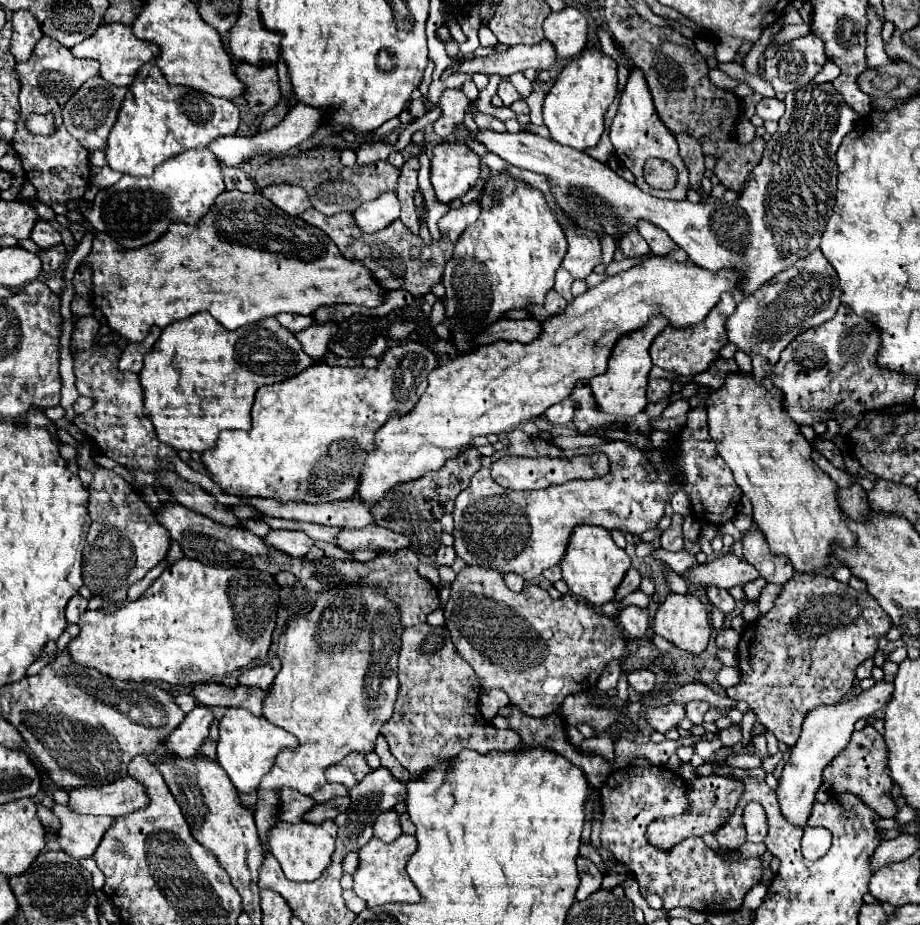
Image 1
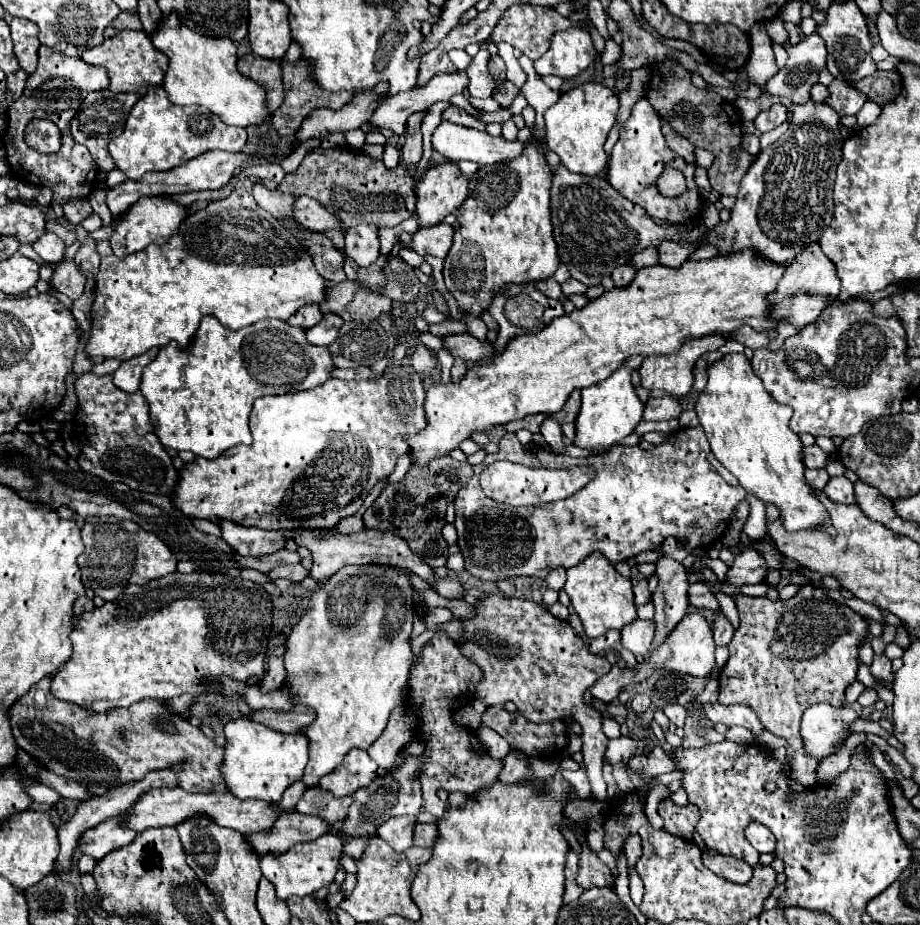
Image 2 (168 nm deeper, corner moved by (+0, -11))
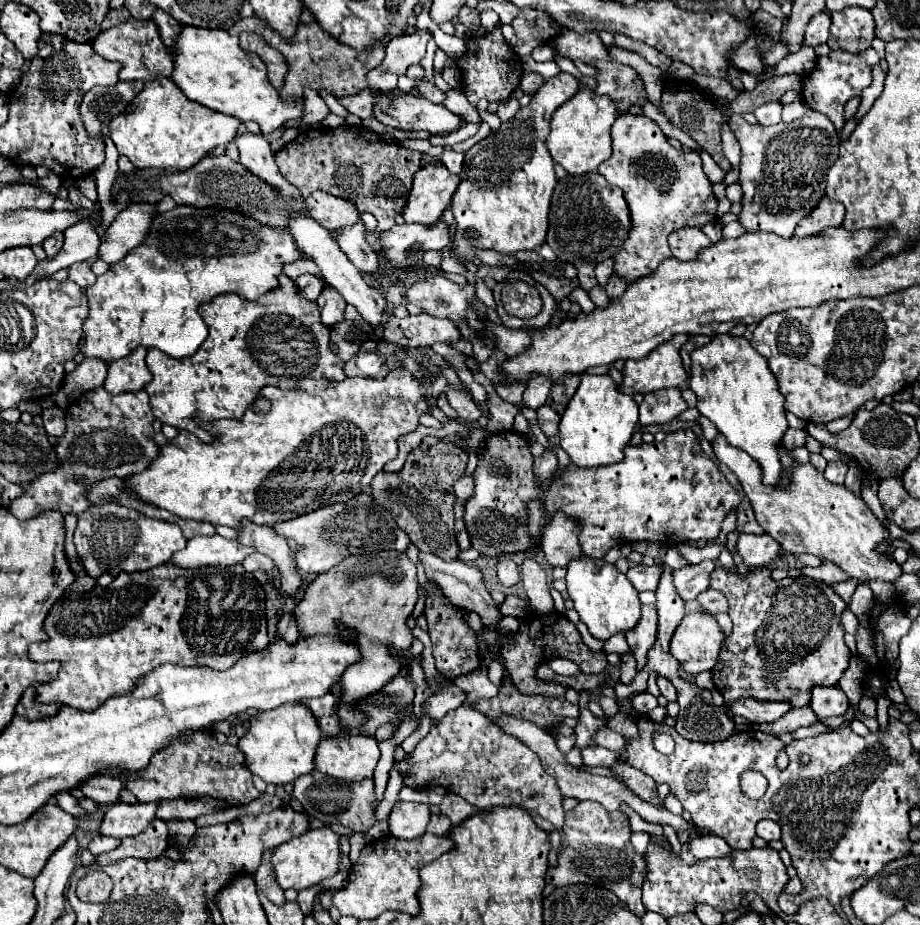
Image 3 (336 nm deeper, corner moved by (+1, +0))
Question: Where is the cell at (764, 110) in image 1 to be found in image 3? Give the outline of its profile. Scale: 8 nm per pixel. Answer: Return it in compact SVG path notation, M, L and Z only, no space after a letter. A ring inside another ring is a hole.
M766 102L766 104L762 104L762 106L758 106L754 110L754 116L758 118L758 122L762 126L772 126L772 124L782 122L780 112L782 112L782 104L780 102Z

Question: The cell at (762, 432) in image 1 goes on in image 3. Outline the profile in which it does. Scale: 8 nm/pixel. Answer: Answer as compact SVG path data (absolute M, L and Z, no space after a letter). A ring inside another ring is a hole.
M714 334L708 344L692 350L690 360L688 384L698 396L696 408L700 414L716 424L728 444L754 456L762 466L766 484L776 484L782 470L778 446L788 430L788 422L784 416L784 396L780 394L764 356L758 354L744 336Z

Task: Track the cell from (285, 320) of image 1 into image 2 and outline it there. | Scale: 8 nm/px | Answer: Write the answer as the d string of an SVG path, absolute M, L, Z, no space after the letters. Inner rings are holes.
M305 305L301 311L297 311L293 317L291 317L291 325L293 327L303 327L303 329L311 329L319 323L319 319L323 319L321 311L319 311L319 305Z

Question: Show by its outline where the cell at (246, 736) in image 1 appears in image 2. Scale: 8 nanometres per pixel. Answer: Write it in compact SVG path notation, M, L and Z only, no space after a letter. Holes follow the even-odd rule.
M247 717L233 719L225 725L225 755L221 773L227 783L227 789L235 797L279 801L283 791L303 775L305 765L307 739L303 735L275 733Z

